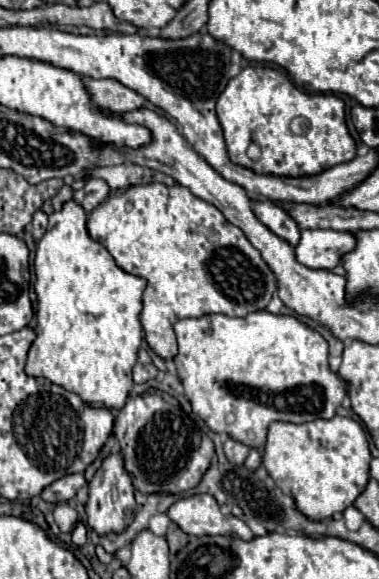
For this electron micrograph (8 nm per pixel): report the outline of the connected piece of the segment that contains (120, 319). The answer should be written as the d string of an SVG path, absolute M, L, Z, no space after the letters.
M74 201L64 203L62 211L48 217L48 229L36 245L34 259L34 291L36 291L36 339L28 351L26 375L44 377L54 385L64 387L80 395L88 407L96 409L122 409L132 381L132 369L138 359L138 349L142 343L142 289L146 281L124 273L112 259L112 255L86 231L86 213L74 205Z

